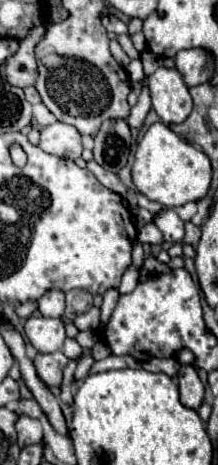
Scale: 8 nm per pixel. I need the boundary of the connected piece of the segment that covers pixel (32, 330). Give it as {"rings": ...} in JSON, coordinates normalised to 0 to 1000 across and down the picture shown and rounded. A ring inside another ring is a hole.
{"rings":[[[142,677],[115,690],[115,720],[179,759],[243,759],[298,733],[298,699],[280,686]]]}

